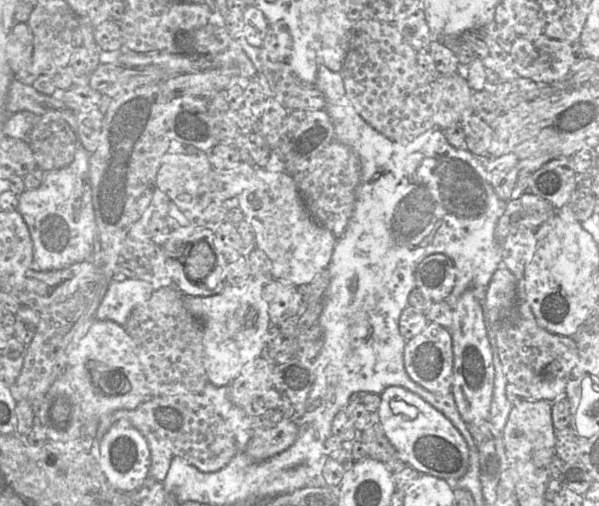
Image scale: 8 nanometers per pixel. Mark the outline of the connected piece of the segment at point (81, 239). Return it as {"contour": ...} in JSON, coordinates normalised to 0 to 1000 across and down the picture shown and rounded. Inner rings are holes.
{"contour":[[[135,285],[130,287],[124,316],[115,328],[77,338],[65,370],[43,374],[30,387],[28,417],[47,447],[55,478],[57,520],[68,536],[107,532],[125,520],[150,514],[155,504],[164,504],[164,455],[149,358],[149,306]]]}

